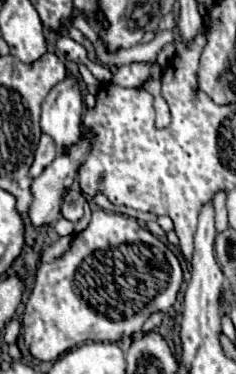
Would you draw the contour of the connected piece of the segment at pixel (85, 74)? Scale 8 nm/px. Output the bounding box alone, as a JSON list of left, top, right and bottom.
[79,64,101,95]

